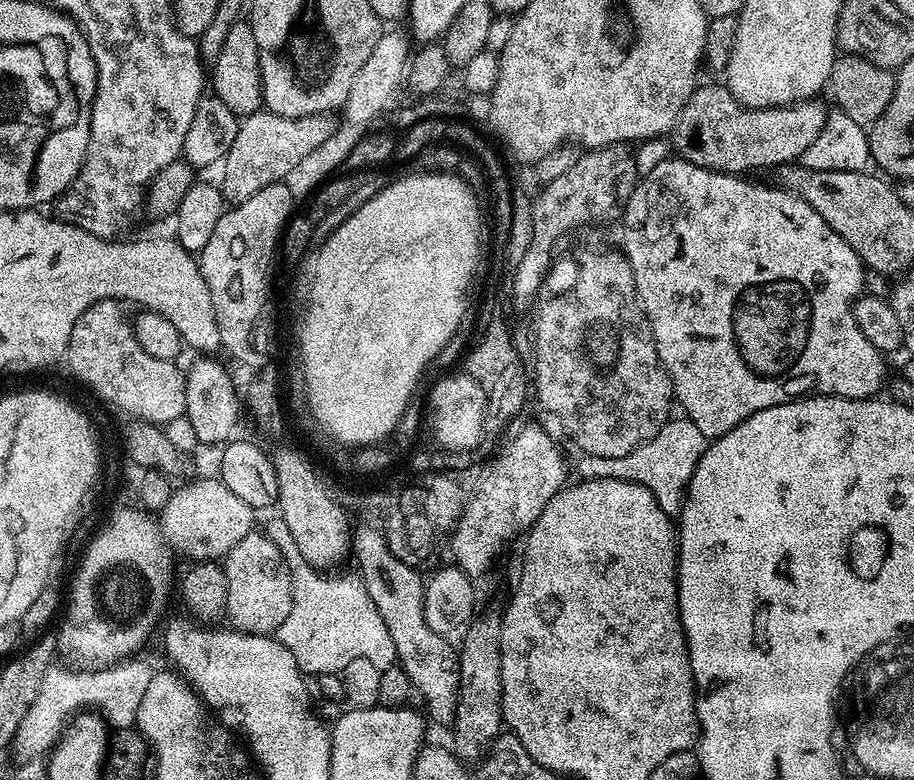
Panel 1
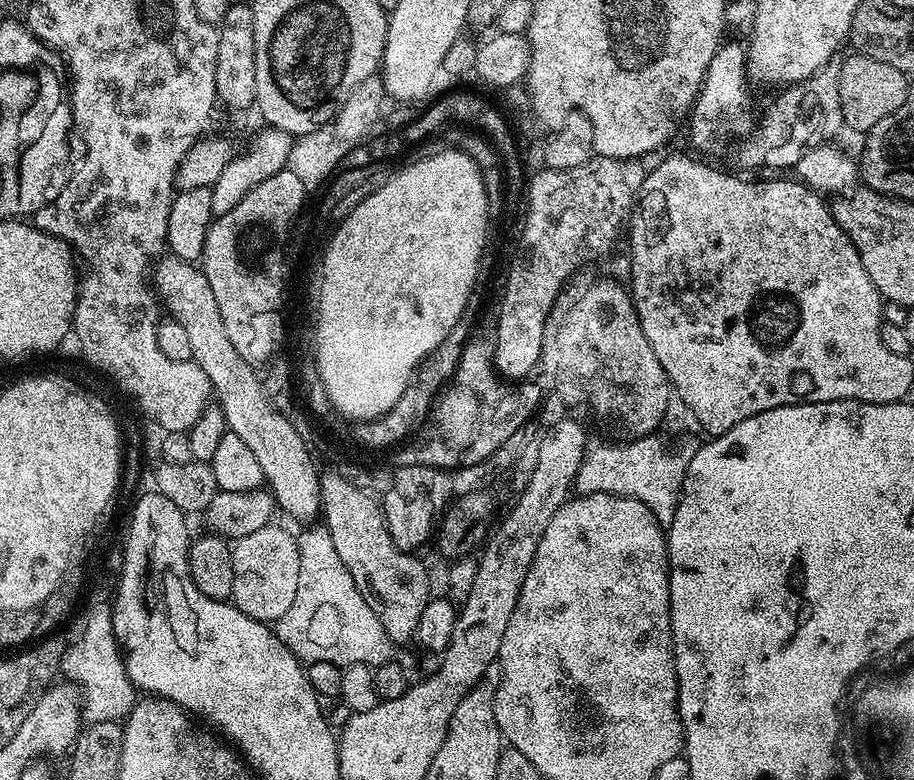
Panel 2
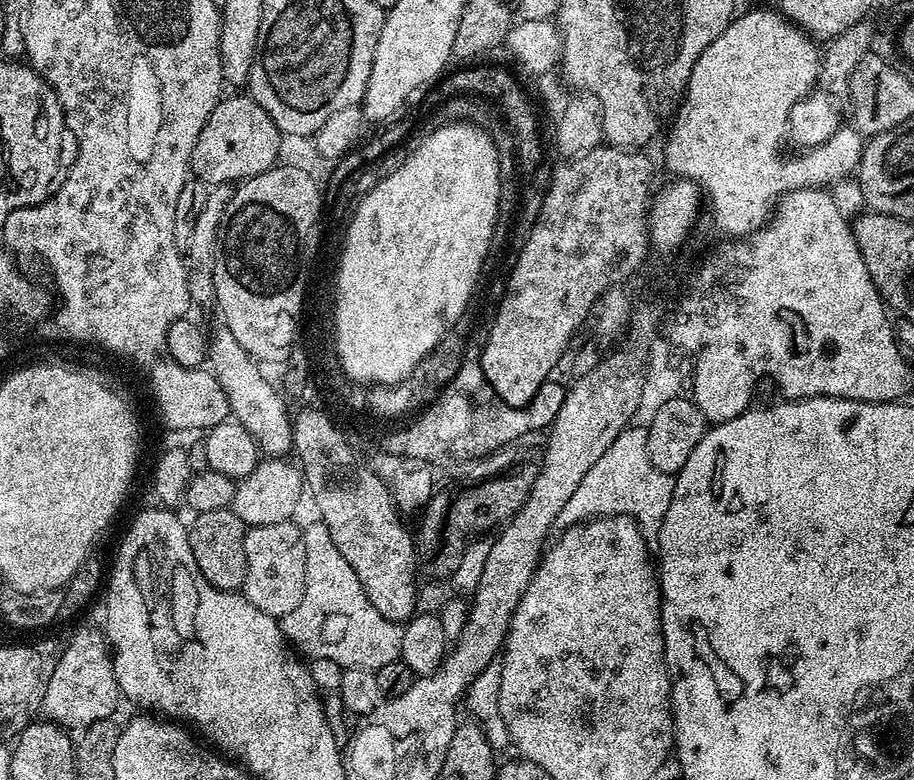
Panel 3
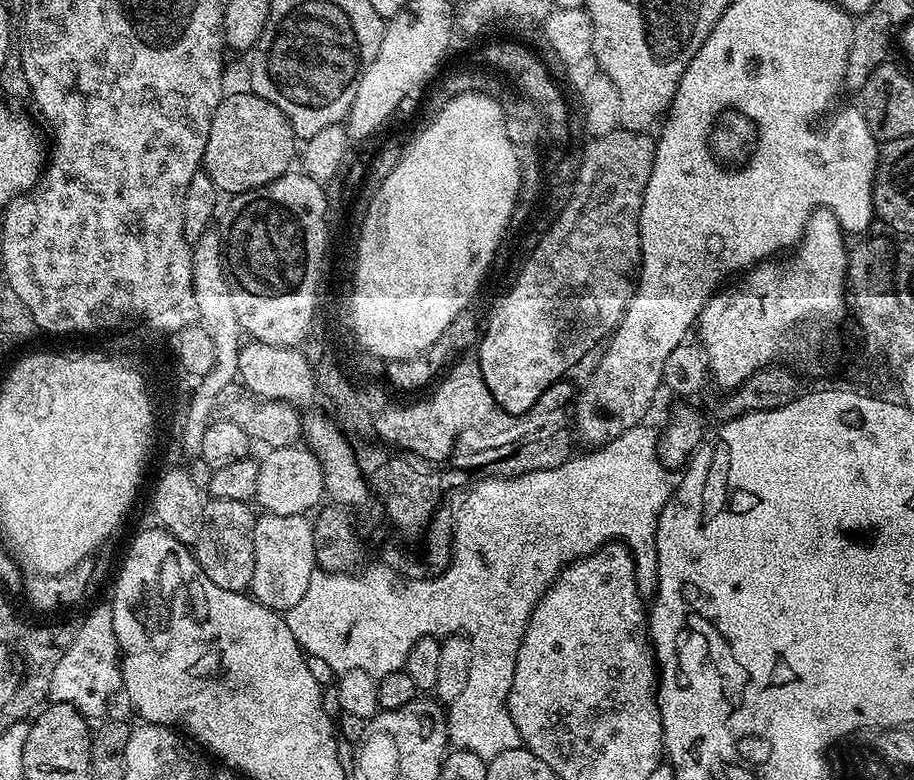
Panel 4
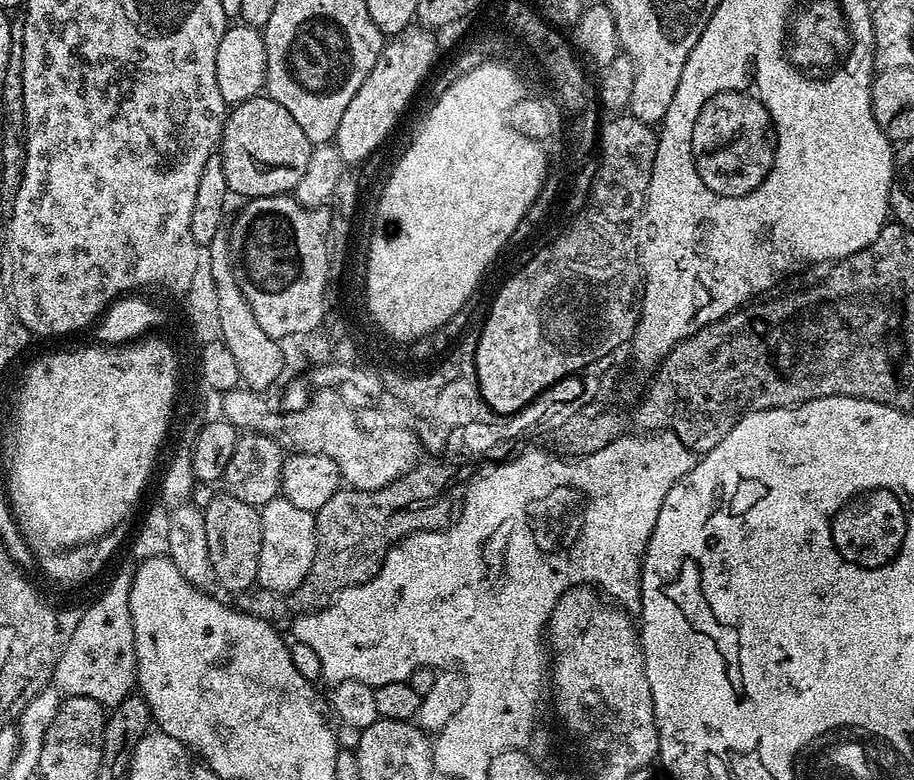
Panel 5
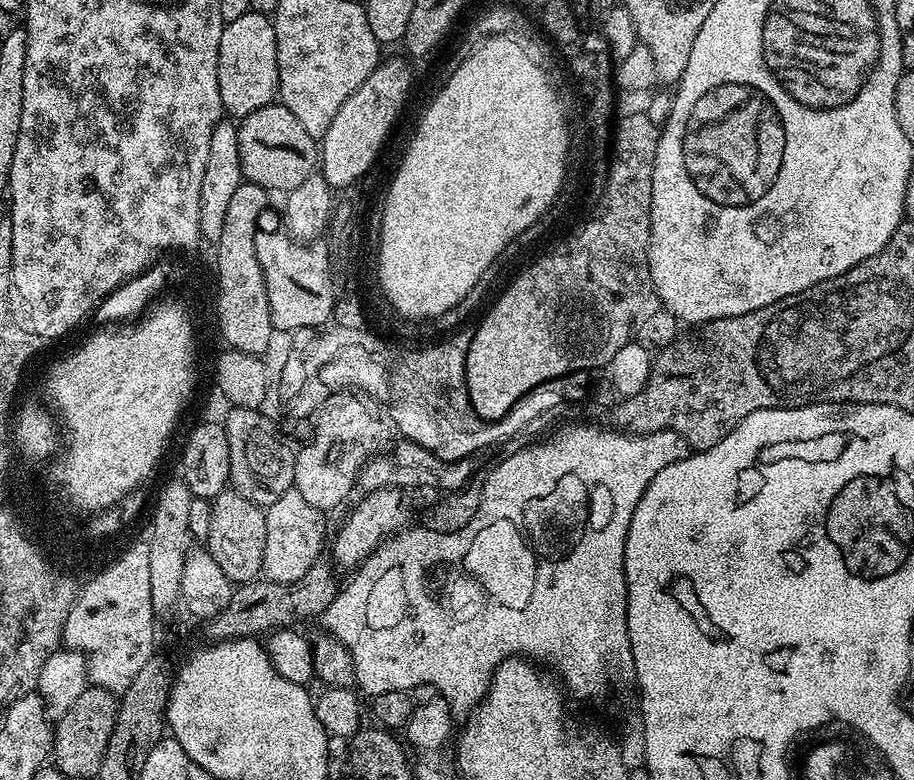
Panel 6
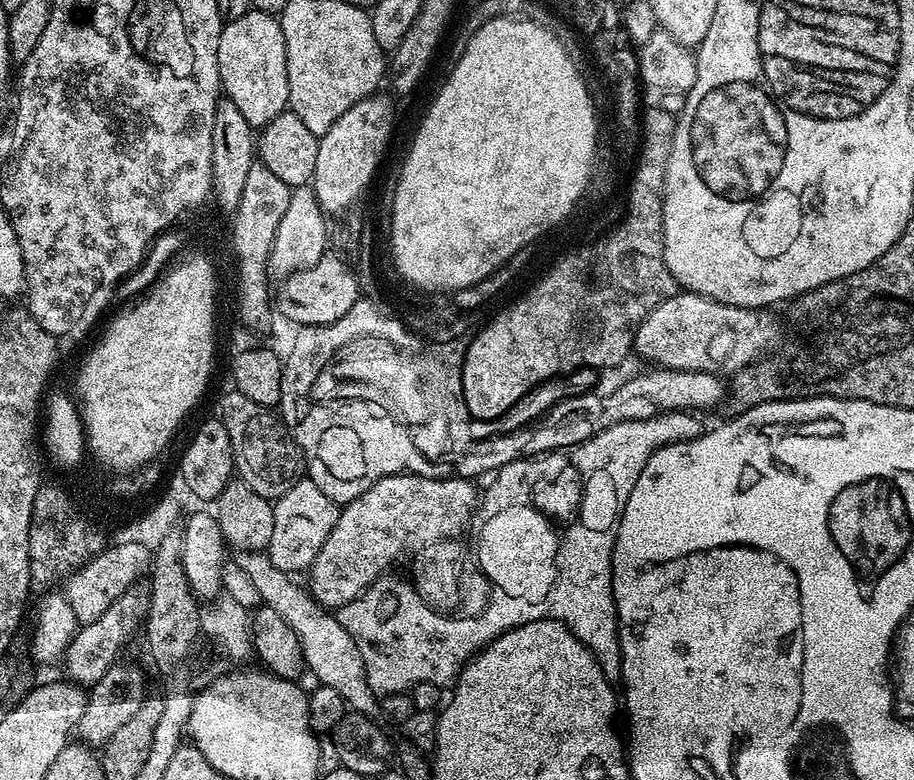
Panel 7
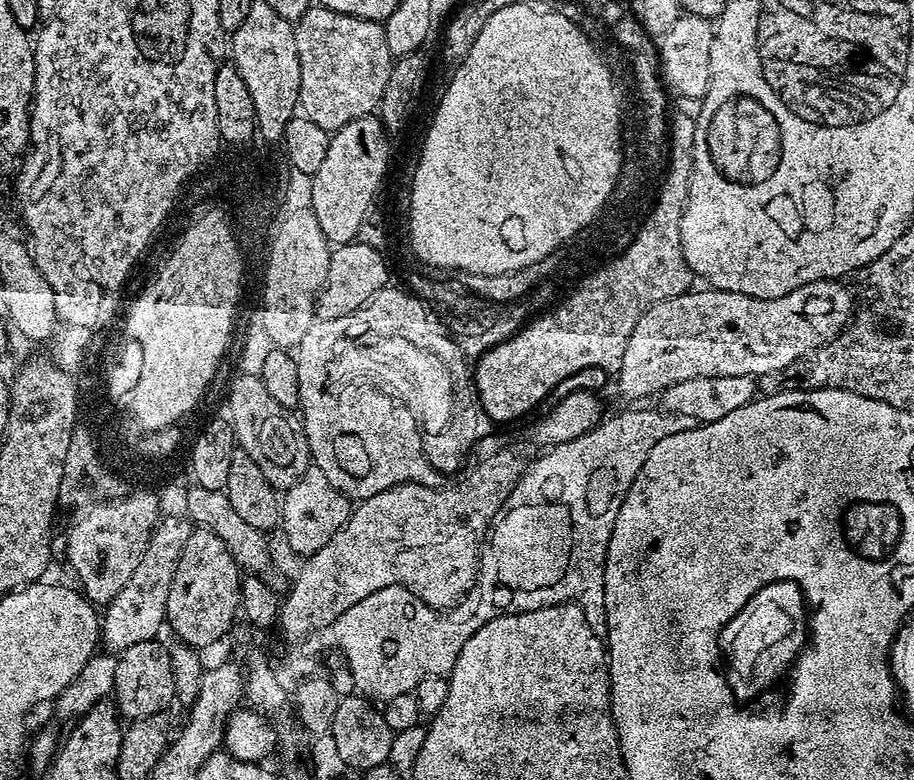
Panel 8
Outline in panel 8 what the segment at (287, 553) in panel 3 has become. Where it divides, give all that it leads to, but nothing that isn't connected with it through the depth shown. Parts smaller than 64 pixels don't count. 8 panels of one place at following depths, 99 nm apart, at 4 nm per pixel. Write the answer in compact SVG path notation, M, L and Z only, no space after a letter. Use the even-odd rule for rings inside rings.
M310 466L302 474L302 478L298 478L298 482L294 482L294 486L290 486L283 493L278 528L286 543L297 555L307 558L322 550L322 546L326 546L326 542L334 538L346 518L350 518L353 507L353 501L338 491L330 482L330 478L322 474L322 470Z

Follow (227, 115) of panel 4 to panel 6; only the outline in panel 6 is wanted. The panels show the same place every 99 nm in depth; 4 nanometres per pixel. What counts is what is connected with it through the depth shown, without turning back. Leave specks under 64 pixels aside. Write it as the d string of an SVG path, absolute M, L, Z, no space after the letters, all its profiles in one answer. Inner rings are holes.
M279 102L262 106L262 110L254 110L254 114L239 121L238 154L242 158L244 180L267 188L272 194L294 190L294 186L306 182L318 168L317 137L306 134L302 122Z

